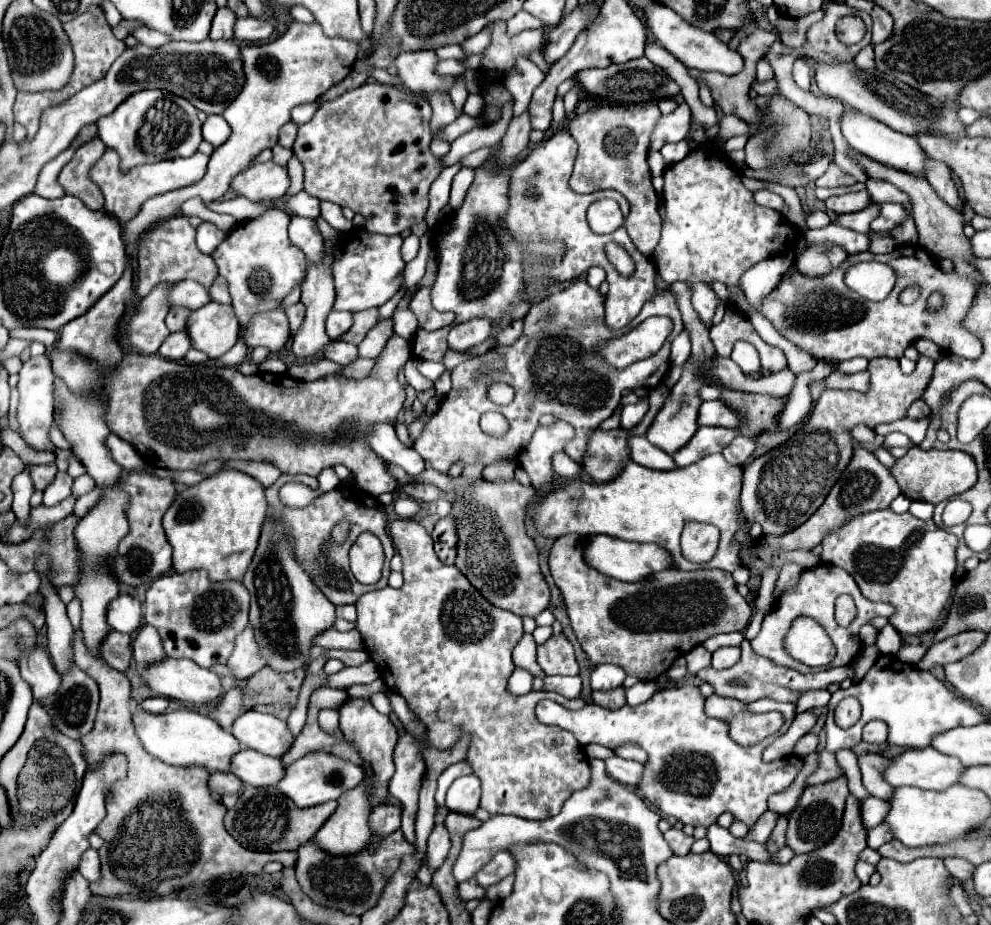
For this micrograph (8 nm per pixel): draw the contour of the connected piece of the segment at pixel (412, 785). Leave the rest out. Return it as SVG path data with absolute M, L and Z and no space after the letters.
M404 732L394 748L396 772L390 780L390 794L402 806L402 832L408 842L414 842L414 818L418 810L418 790L424 776L424 758L422 744L410 734Z

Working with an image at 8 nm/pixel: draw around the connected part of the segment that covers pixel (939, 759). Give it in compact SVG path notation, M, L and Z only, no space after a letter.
M912 748L890 760L882 778L898 786L916 786L922 790L944 790L958 782L964 766L958 758L940 754L934 748Z

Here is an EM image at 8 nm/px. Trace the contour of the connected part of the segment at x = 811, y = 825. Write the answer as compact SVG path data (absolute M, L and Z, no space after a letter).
M846 776L828 780L824 784L808 786L804 790L804 794L800 796L796 808L790 812L786 846L790 846L796 854L806 854L806 852L812 852L814 848L818 848L820 844L826 844L842 824L842 812L844 812L844 804L846 804L848 794L850 792L846 786Z

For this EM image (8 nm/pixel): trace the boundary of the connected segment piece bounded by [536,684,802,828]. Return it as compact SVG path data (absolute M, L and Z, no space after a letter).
M682 684L682 686L676 686L676 688L656 692L654 698L650 698L648 702L644 702L640 706L624 706L620 710L606 710L602 706L588 704L582 710L572 712L572 710L560 706L558 702L542 700L536 706L536 718L542 724L558 726L558 728L564 728L564 730L572 732L580 744L596 742L596 744L602 744L606 748L616 748L618 744L628 742L630 734L648 734L648 740L642 740L646 750L648 750L648 762L644 764L644 774L642 774L642 780L638 784L638 790L642 792L642 796L648 802L658 806L660 812L666 814L666 816L674 816L680 822L688 820L688 822L682 822L682 824L692 824L692 826L702 824L702 826L708 828L710 824L716 822L716 818L722 812L732 812L736 820L742 820L744 824L748 824L748 828L752 828L752 824L758 820L758 816L768 810L768 806L766 806L768 798L792 784L798 770L802 768L802 760L799 757L788 757L780 761L770 762L770 764L762 762L762 750L768 746L768 742L772 742L774 738L784 734L788 730L788 726L792 724L794 710L796 710L794 704L774 702L774 700L756 700L748 706L748 710L754 712L754 714L776 710L776 712L784 714L784 726L776 734L772 734L770 738L762 740L760 744L744 748L736 742L732 742L732 738L728 736L728 724L726 722L722 722L718 718L708 718L704 714L704 698L700 696L698 688L692 686L692 684Z

